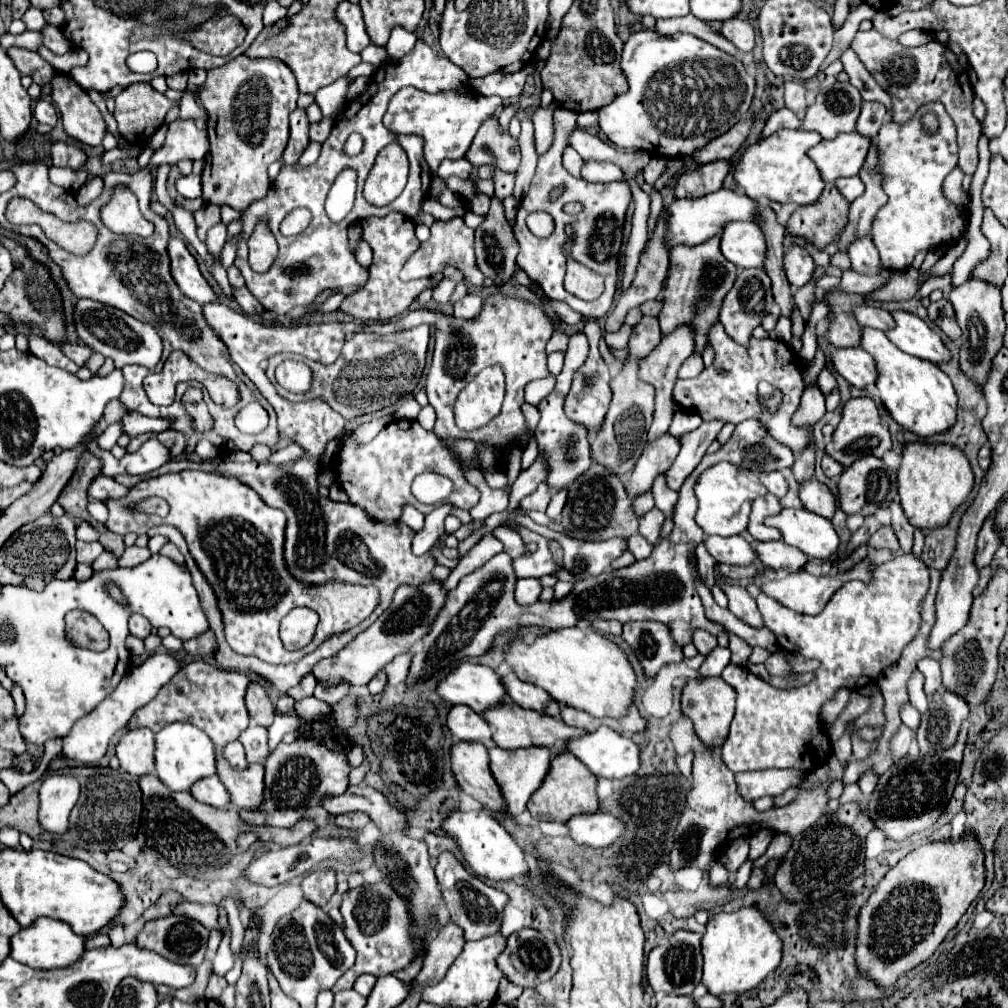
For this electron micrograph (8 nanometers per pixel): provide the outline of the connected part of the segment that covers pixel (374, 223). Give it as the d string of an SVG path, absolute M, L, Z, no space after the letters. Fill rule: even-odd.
M387 214L383 218L371 216L367 220L363 220L361 226L363 226L363 240L367 240L373 250L373 264L369 268L369 282L365 284L365 288L361 292L347 296L341 302L339 312L349 314L359 322L377 322L377 320L387 322L387 320L403 314L423 290L433 286L433 282L431 280L413 280L413 282L399 280L399 272L401 272L403 264L419 246L419 240L413 234L415 224L411 222L411 218L407 218L403 214Z

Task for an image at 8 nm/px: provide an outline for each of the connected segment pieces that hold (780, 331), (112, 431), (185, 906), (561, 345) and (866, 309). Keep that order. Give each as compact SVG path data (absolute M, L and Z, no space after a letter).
M781 316L781 318L779 318L779 322L777 322L777 326L775 326L775 330L773 330L769 336L771 336L771 338L775 338L775 340L789 343L792 338L791 320Z
M115 422L115 424L111 424L101 436L99 436L99 444L101 444L101 448L113 448L115 444L117 444L117 440L119 440L119 436L123 434L123 426L121 426L121 422Z
M179 902L173 908L173 914L185 914L201 924L207 924L207 928L217 928L217 918L219 918L219 906L217 904L199 904L199 902Z
M553 332L553 336L551 336L549 342L547 342L547 354L565 352L565 350L567 350L567 340L569 340L569 336L565 336L565 334L561 334L561 332Z
M861 304L861 306L855 306L853 308L853 314L855 314L855 318L857 318L857 322L861 326L879 328L883 332L889 330L889 328L893 328L893 318L883 308L875 308L875 306L869 306L869 304Z

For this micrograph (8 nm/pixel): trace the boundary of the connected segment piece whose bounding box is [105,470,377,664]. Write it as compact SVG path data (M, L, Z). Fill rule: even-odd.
M181 470L177 474L139 482L127 496L105 500L105 506L109 510L105 528L115 534L125 536L135 532L141 536L157 524L171 524L183 534L191 556L217 592L227 642L239 654L253 654L271 664L297 662L315 652L327 638L347 632L363 622L377 606L377 588L343 588L343 584L309 588L307 584L297 584L293 576L285 572L285 562L281 560L285 514L267 506L257 492L241 484L237 478L225 478L203 470ZM149 496L167 500L167 518L123 512L127 504ZM291 608L313 608L319 614L315 638L309 648L303 648L301 652L287 652L279 638L279 622L287 612L291 612Z

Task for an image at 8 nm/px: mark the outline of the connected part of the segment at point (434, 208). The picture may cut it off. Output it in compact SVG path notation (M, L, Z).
M433 199L426 200L424 203L427 203L427 205L423 204L422 211L424 213L431 214L437 220L450 220L455 216L463 217L465 214L465 209L463 206L456 209L447 208L446 206L443 206L438 201Z

